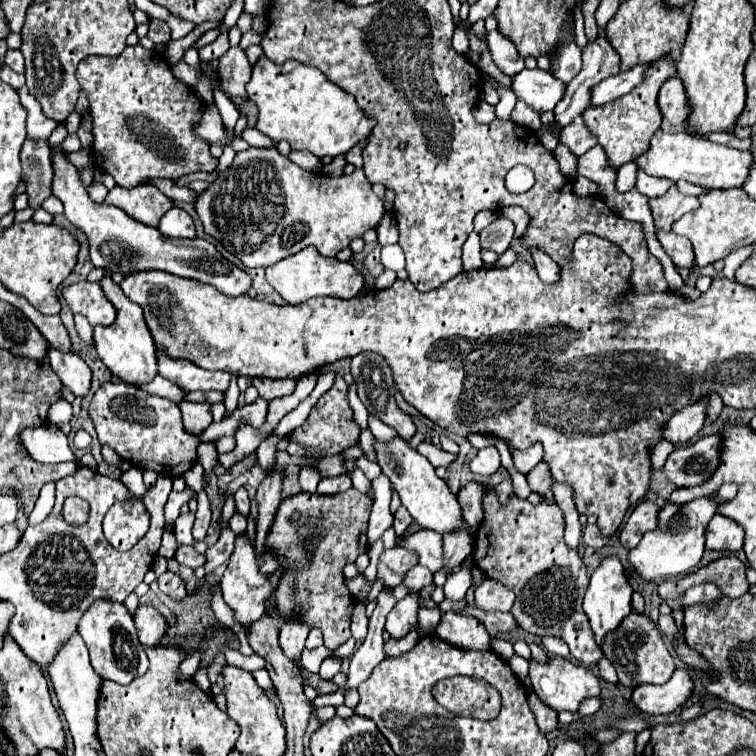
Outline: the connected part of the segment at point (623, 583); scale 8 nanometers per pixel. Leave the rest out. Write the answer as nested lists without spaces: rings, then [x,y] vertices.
[[[617,557],[603,559],[599,569],[591,575],[591,583],[589,583],[589,589],[587,589],[585,599],[583,599],[583,609],[589,617],[589,623],[591,623],[595,639],[597,639],[597,645],[601,645],[605,635],[609,631],[615,631],[615,627],[619,627],[619,623],[631,613],[631,593],[633,593],[633,589],[627,583],[621,561]]]

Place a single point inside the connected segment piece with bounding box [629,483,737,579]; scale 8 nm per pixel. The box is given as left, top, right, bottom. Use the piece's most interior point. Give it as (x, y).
(677, 545)

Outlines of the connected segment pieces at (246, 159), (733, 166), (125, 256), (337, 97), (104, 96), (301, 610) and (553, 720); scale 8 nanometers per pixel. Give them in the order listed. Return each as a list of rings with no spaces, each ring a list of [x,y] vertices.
[[[249,147],[247,151],[237,153],[233,165],[221,171],[221,175],[209,185],[209,189],[197,197],[195,209],[203,221],[205,233],[217,239],[249,269],[265,269],[289,255],[299,253],[305,247],[315,247],[321,255],[335,257],[343,247],[351,243],[351,239],[361,237],[367,229],[377,227],[379,219],[383,217],[383,203],[373,193],[363,169],[355,169],[351,175],[341,175],[337,179],[331,179],[323,173],[313,175],[311,171],[291,163],[275,147]]]
[[[659,129],[649,141],[649,151],[645,151],[645,155],[639,155],[633,163],[653,177],[663,177],[671,181],[685,179],[707,189],[731,189],[731,187],[741,187],[745,183],[753,161],[749,151],[737,151],[713,143],[705,137],[693,137],[687,133],[671,133]]]
[[[61,147],[53,149],[53,187],[51,193],[65,205],[65,217],[85,231],[91,245],[91,261],[109,273],[119,271],[123,277],[137,271],[165,271],[177,277],[195,279],[217,287],[221,293],[235,297],[243,295],[251,287],[251,277],[229,263],[209,241],[205,239],[173,239],[159,233],[159,229],[135,221],[123,209],[107,203],[93,203],[79,176],[79,171],[65,159]]]
[[[265,55],[253,65],[253,75],[247,85],[247,95],[259,107],[257,129],[275,143],[285,139],[291,149],[307,149],[317,157],[337,157],[347,153],[355,143],[369,137],[375,119],[359,109],[353,95],[333,85],[319,69],[299,61],[275,65]]]
[[[135,45],[119,57],[85,57],[77,67],[77,81],[89,97],[95,167],[113,175],[119,187],[131,189],[155,177],[177,181],[189,173],[217,169],[219,159],[209,153],[209,143],[193,133],[205,105],[173,77],[159,53]]]
[[[354,487],[333,497],[301,492],[299,495],[285,499],[279,505],[277,517],[267,535],[265,551],[273,551],[281,559],[279,565],[283,569],[283,575],[275,589],[275,609],[279,617],[305,619],[305,625],[309,629],[319,627],[323,631],[323,641],[329,651],[335,651],[351,637],[349,623],[355,603],[351,601],[353,597],[343,581],[343,567],[347,563],[353,563],[361,553],[367,551],[367,523],[369,523],[371,508],[372,500]]]
[[[533,691],[527,693],[527,699],[529,699],[529,705],[531,705],[531,711],[535,713],[539,729],[543,733],[549,733],[549,731],[557,729],[557,713],[551,707],[547,707],[545,703],[541,703],[541,699],[537,699]]]

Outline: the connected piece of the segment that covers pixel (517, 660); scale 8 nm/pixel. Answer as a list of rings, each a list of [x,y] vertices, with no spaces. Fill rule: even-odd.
[[[513,655],[513,657],[509,659],[509,665],[511,665],[513,673],[515,673],[519,679],[523,679],[523,681],[525,681],[525,677],[527,677],[527,673],[529,673],[529,663],[527,663],[523,657]]]

